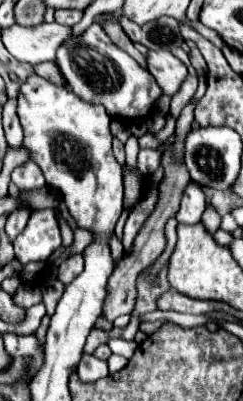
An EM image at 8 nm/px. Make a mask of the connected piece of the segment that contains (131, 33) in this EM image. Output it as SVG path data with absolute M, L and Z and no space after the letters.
M122 18L120 24L132 42L144 44L148 50L174 50L180 48L184 42L178 30L178 20L174 18L148 22L144 26L138 26L132 20Z

